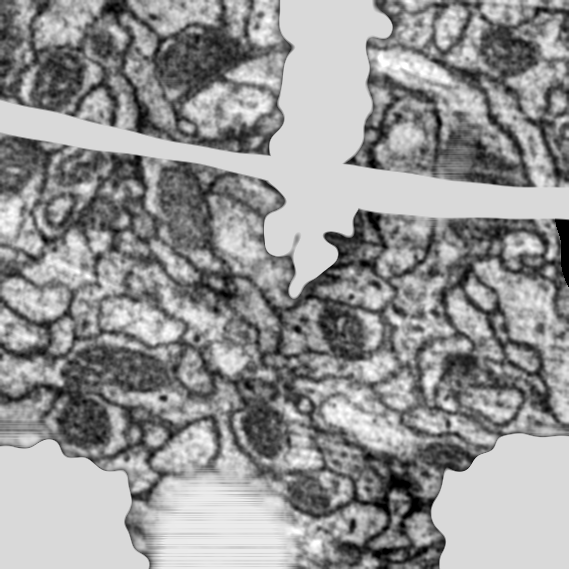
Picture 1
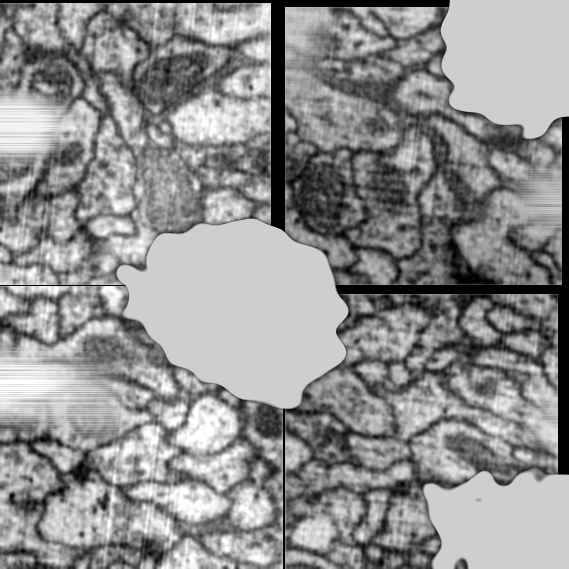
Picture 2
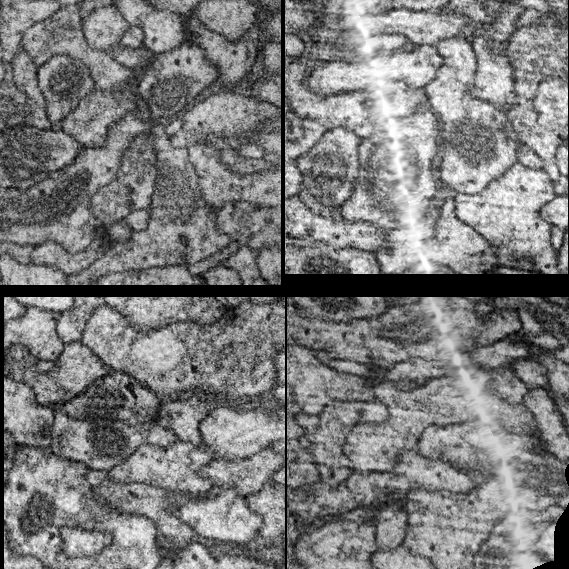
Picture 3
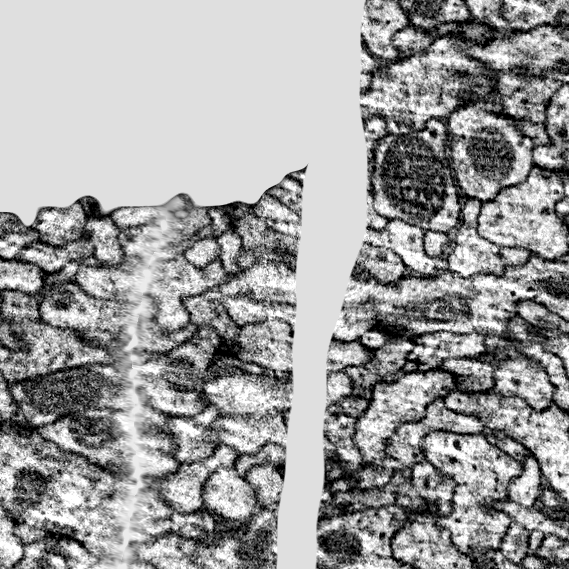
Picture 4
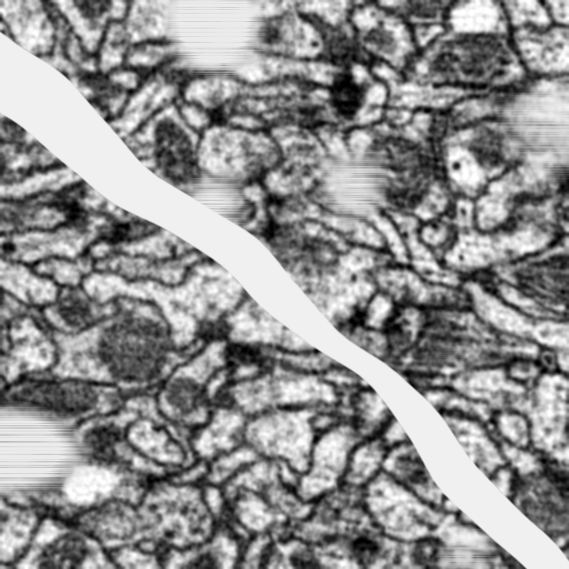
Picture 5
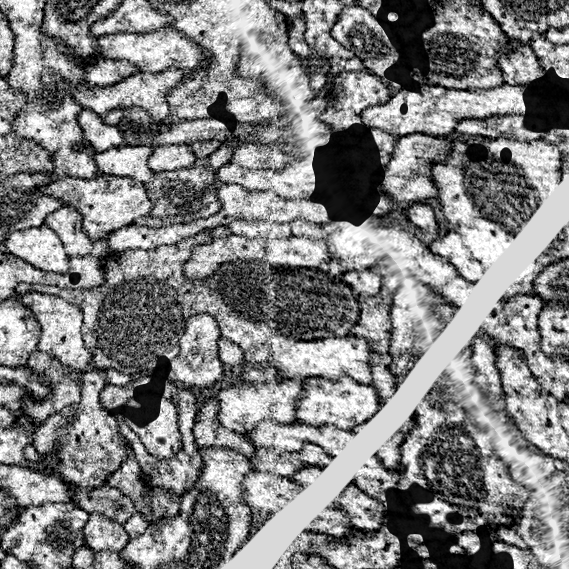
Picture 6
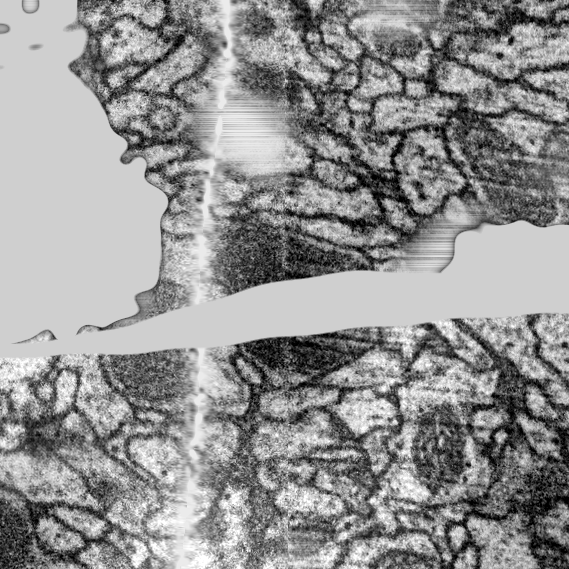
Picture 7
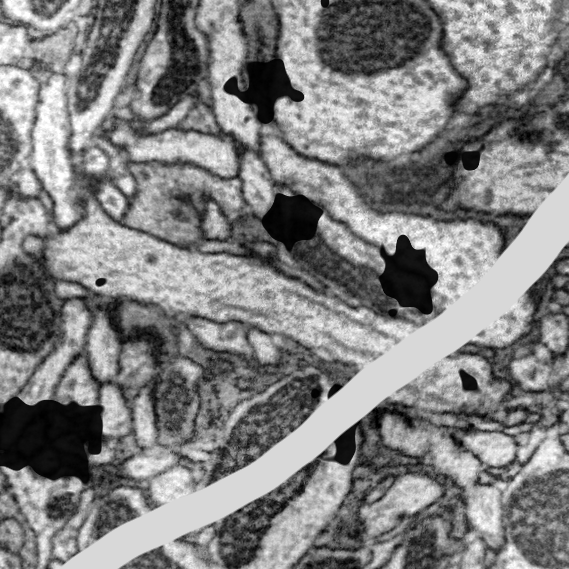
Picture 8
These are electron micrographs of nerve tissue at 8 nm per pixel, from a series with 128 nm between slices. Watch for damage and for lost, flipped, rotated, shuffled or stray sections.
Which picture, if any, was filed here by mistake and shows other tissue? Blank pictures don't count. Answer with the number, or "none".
8

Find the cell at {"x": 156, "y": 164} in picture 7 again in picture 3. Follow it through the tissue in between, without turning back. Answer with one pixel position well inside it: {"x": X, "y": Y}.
{"x": 220, "y": 186}

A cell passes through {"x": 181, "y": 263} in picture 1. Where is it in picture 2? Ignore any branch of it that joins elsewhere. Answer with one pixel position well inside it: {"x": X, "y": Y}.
{"x": 103, "y": 225}

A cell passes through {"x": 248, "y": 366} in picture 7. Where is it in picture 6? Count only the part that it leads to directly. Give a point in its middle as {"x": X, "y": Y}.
{"x": 230, "y": 354}

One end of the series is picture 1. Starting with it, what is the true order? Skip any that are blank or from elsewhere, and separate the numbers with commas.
1, 2, 3, 4, 5, 6, 7

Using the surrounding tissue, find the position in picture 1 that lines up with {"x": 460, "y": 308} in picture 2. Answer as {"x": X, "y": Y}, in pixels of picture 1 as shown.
{"x": 469, "y": 323}

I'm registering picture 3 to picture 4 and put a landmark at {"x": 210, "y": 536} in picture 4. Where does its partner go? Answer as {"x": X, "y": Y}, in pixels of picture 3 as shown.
{"x": 224, "y": 560}

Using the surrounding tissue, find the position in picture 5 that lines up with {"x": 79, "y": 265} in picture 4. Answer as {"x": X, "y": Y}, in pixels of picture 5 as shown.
{"x": 88, "y": 276}

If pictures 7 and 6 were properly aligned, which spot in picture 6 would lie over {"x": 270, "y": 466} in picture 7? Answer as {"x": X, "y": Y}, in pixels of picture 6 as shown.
{"x": 256, "y": 445}

